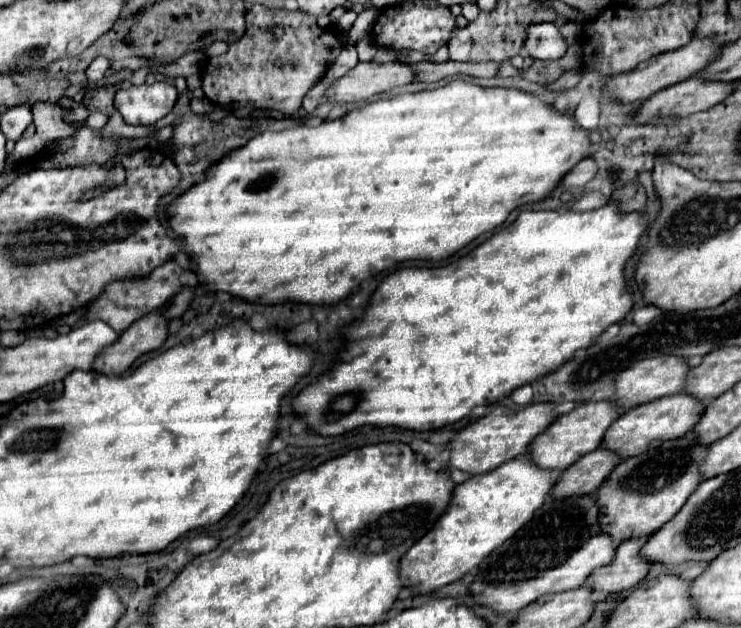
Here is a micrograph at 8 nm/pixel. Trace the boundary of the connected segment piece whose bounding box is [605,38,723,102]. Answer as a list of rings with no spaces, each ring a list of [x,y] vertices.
[[[693,38],[687,46],[681,46],[671,52],[663,52],[661,56],[653,56],[653,60],[639,64],[635,70],[613,76],[607,82],[605,92],[619,98],[621,102],[643,102],[643,100],[651,98],[655,92],[659,92],[667,86],[673,86],[677,82],[683,82],[689,76],[699,74],[703,68],[707,68],[713,60],[717,60],[721,56],[721,50],[723,50],[723,44],[717,38]]]

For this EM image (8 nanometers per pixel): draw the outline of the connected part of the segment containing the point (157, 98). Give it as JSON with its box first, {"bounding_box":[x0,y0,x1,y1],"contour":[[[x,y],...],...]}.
{"bounding_box":[115,82,179,124],"contour":[[[169,82],[141,84],[127,90],[119,90],[115,96],[115,106],[127,124],[155,124],[165,114],[169,114],[177,102],[179,94]]]}

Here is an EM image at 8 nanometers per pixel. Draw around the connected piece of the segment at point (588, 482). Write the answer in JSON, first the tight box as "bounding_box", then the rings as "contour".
{"bounding_box":[553,448,623,498],"contour":[[[597,448],[595,452],[585,454],[573,466],[563,470],[561,484],[557,484],[557,492],[553,492],[553,496],[561,498],[591,494],[609,478],[609,474],[621,460],[623,458],[615,450],[607,448]]]}

